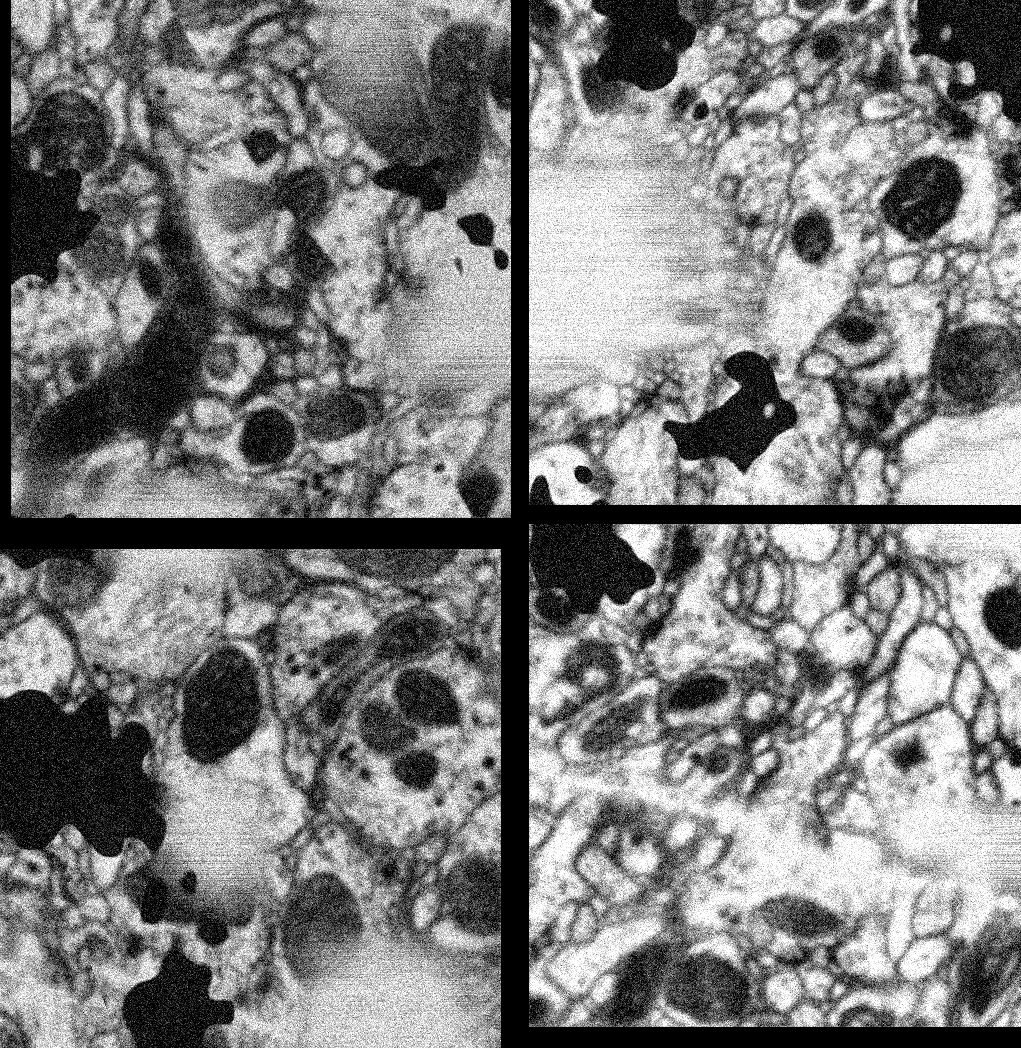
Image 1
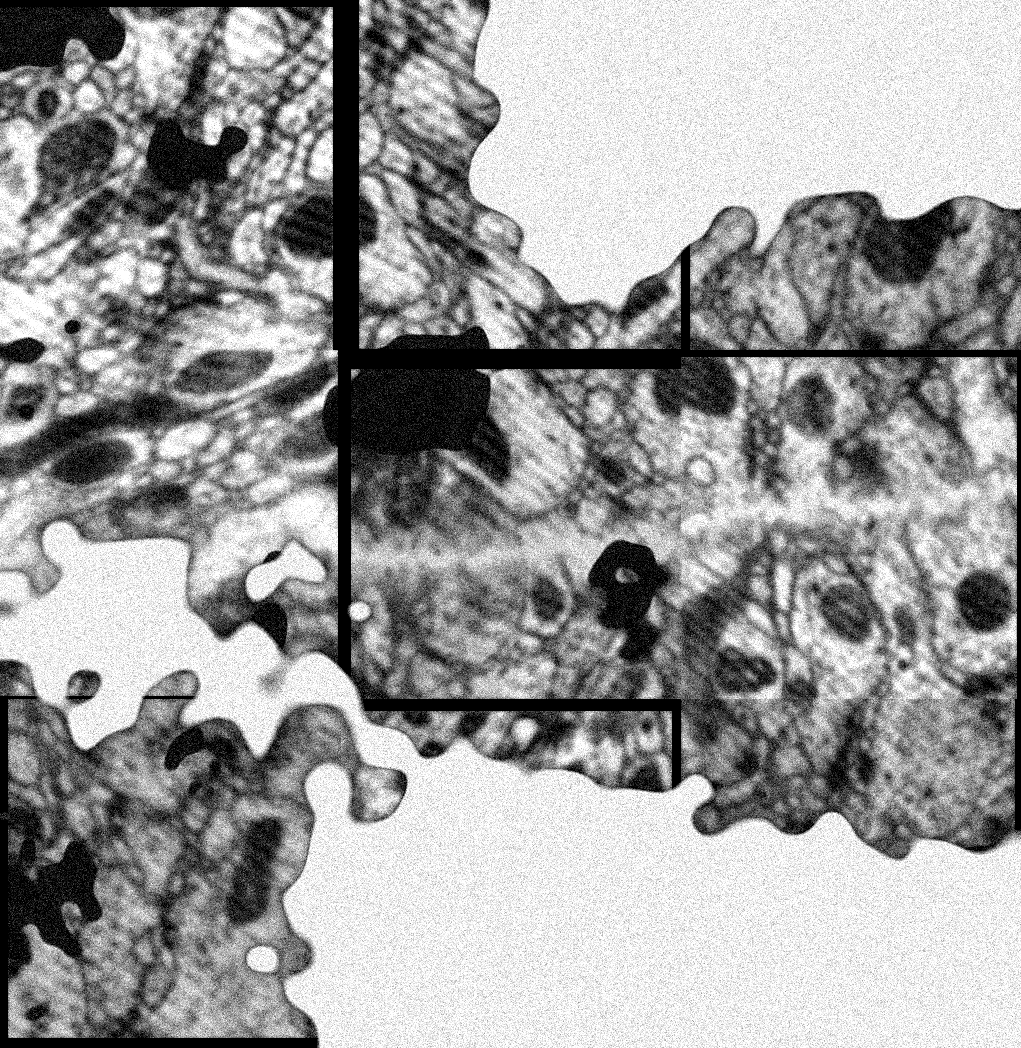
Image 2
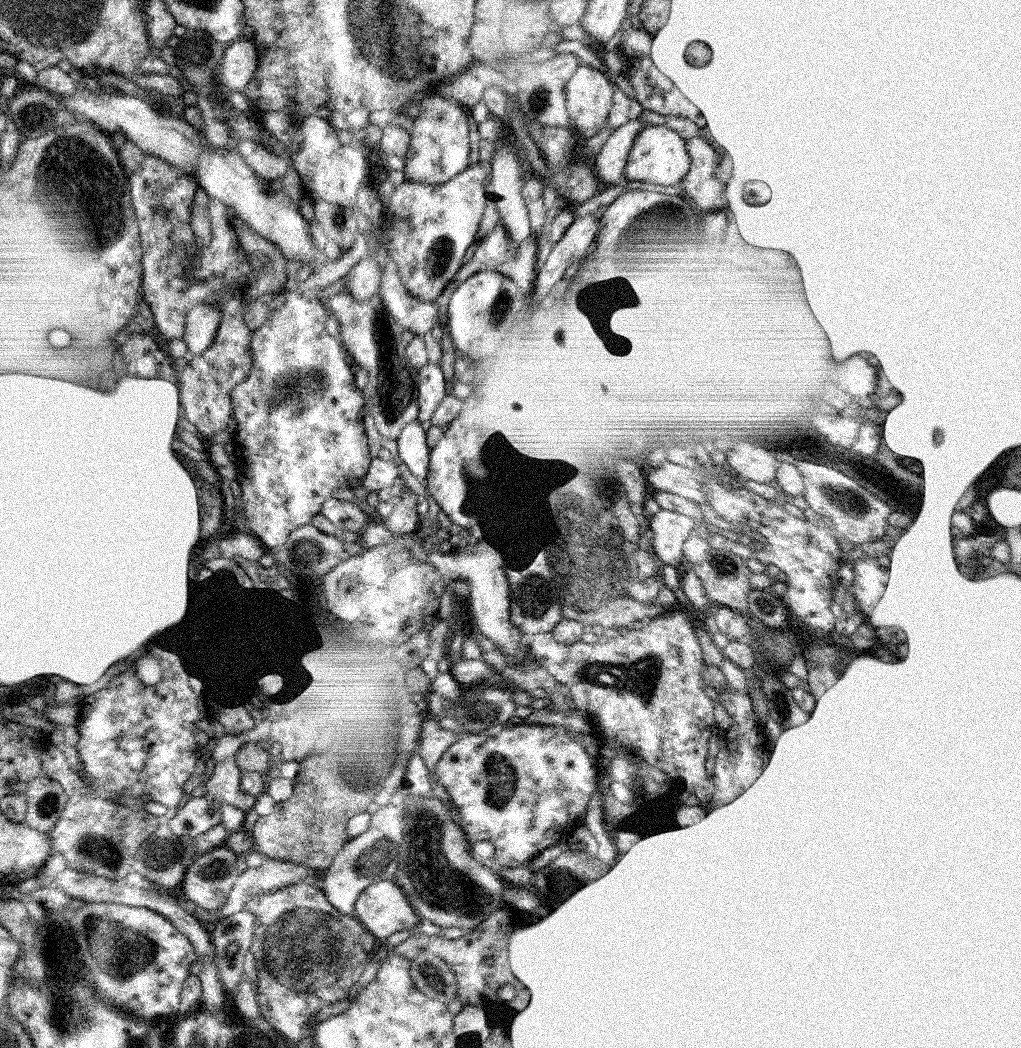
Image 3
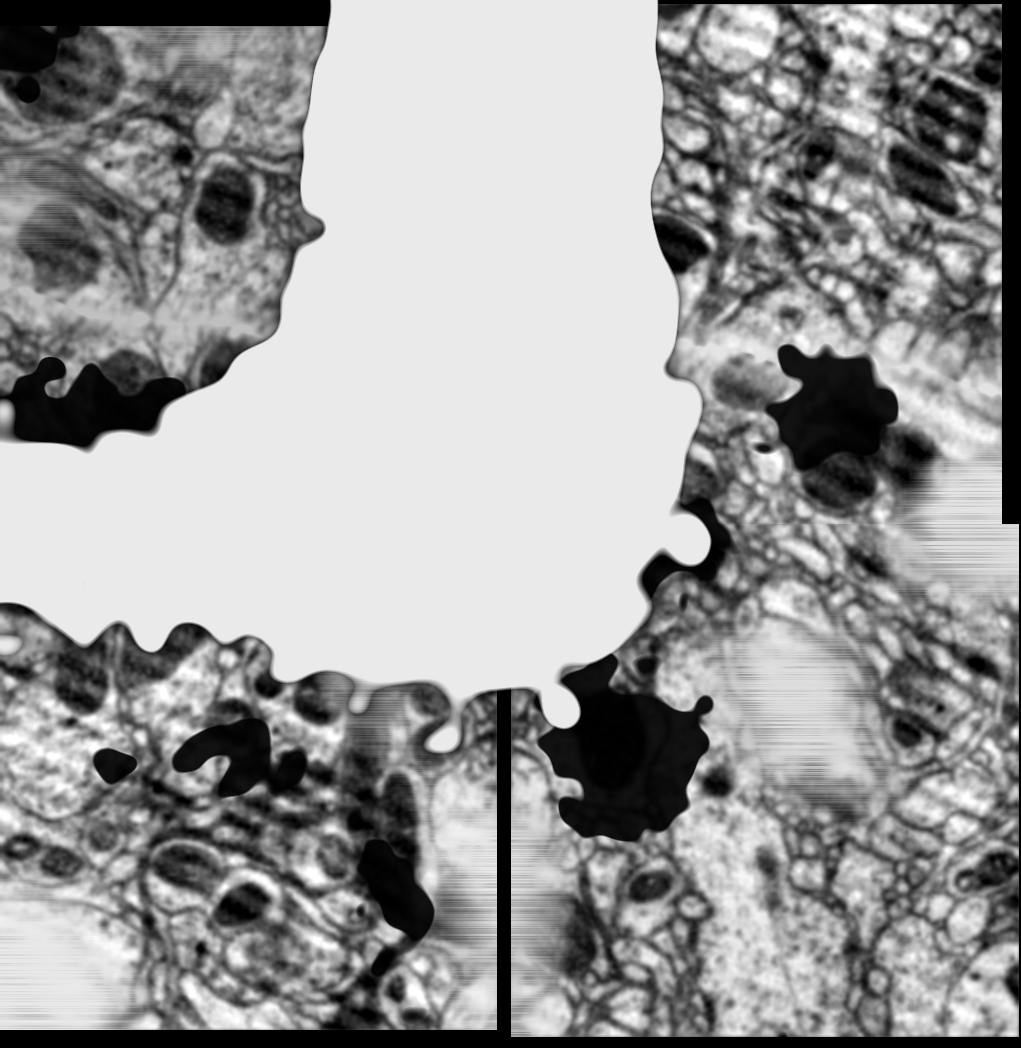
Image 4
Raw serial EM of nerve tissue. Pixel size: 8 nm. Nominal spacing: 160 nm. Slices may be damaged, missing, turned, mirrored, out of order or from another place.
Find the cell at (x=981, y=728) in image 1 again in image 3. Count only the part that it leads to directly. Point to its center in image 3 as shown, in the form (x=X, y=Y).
(x=608, y=163)

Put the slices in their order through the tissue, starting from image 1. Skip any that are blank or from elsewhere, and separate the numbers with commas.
1, 4, 2, 3

